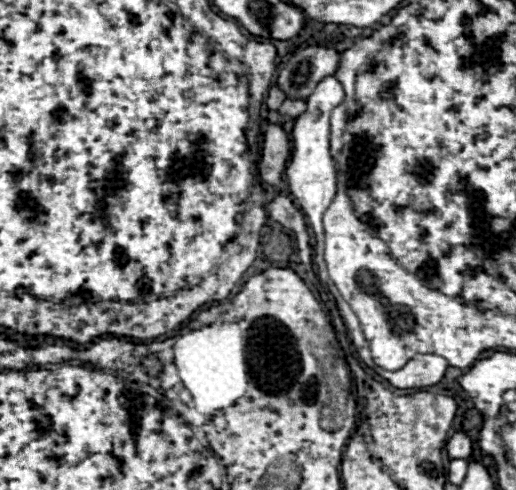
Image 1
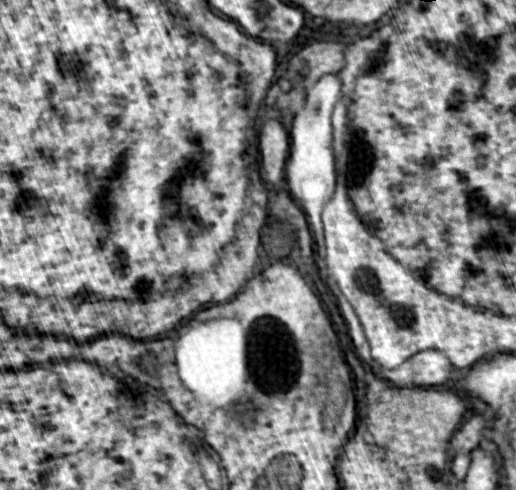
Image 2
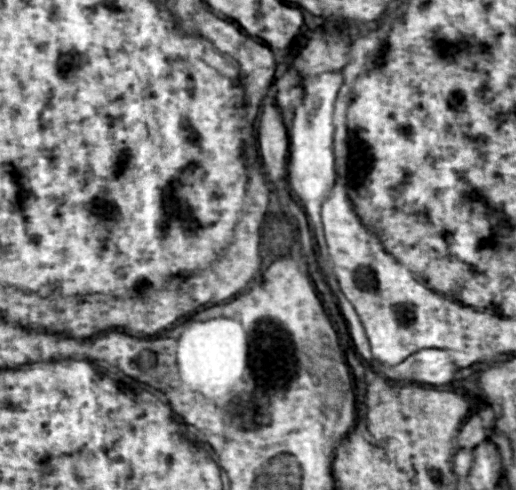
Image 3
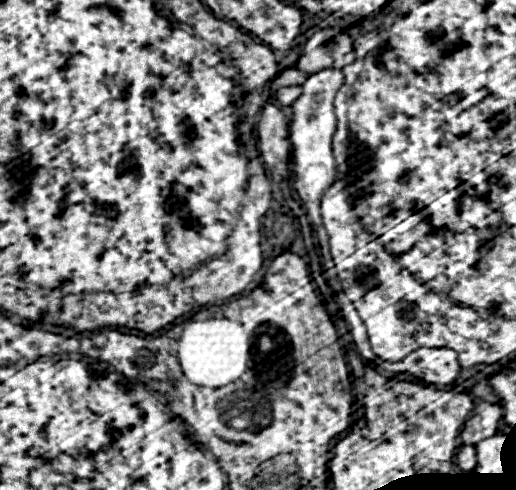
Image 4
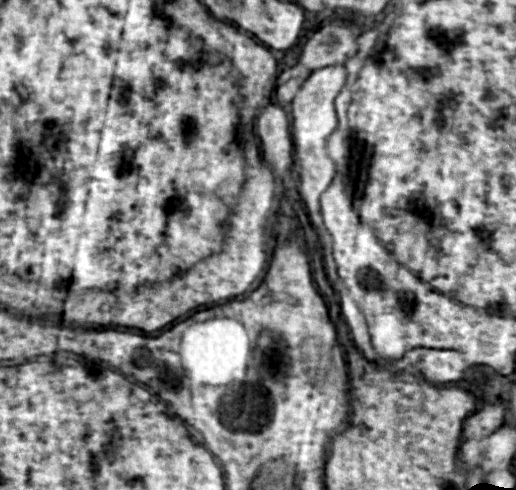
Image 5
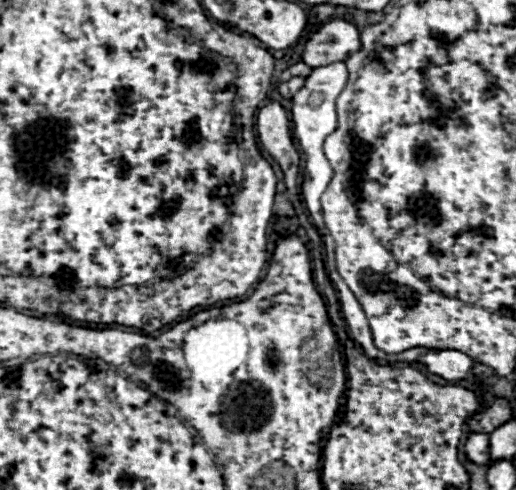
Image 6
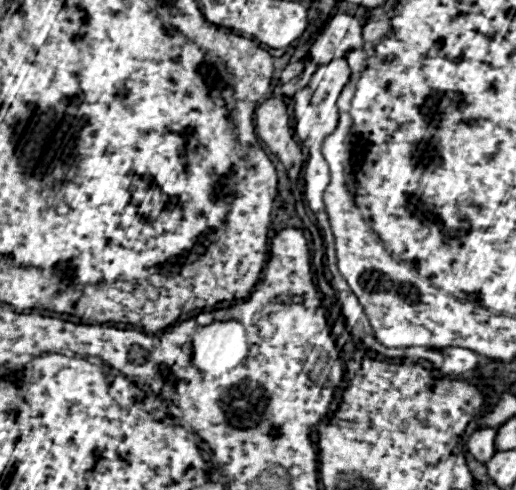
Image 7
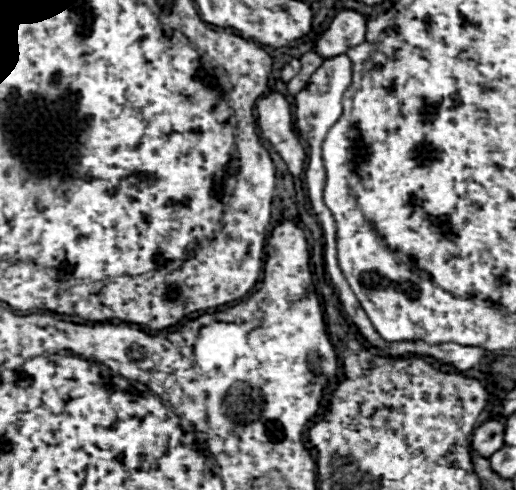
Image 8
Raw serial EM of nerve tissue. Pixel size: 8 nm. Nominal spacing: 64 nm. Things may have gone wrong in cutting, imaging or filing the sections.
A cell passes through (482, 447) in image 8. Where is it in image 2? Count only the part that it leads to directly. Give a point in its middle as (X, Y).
(461, 464)

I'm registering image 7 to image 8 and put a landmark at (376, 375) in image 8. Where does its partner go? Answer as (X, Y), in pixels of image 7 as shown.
(376, 375)

